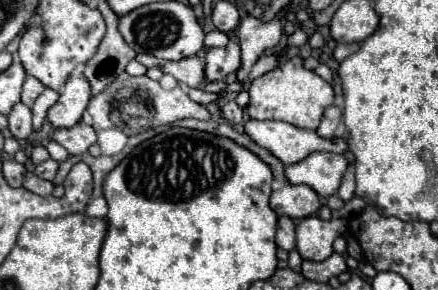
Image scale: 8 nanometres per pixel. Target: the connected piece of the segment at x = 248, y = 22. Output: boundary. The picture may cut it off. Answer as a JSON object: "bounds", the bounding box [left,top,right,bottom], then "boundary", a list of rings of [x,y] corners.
{"bounds":[237,16,281,84],"boundary":[[[245,16],[239,24],[239,44],[243,52],[241,68],[237,70],[237,82],[247,84],[251,66],[257,62],[257,58],[265,52],[277,46],[281,38],[281,22],[279,18],[273,18],[271,22],[261,22],[259,18]]]}

